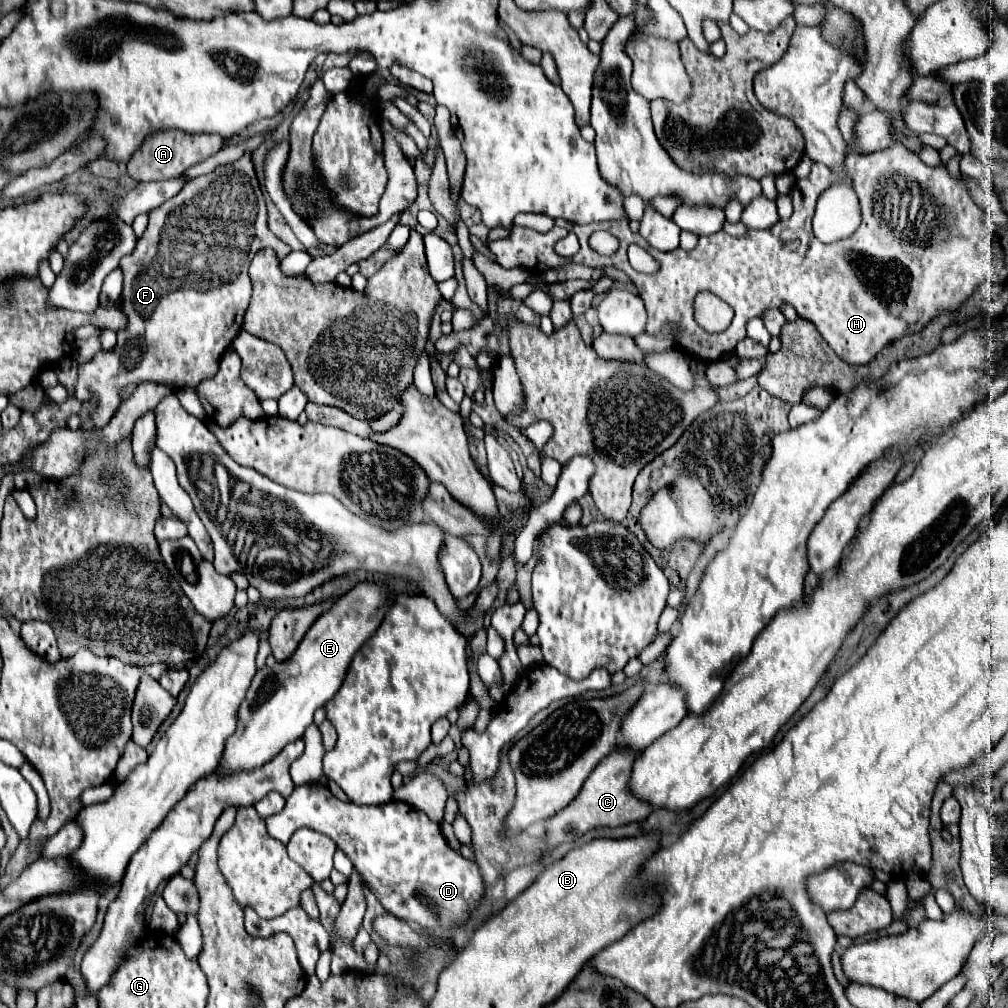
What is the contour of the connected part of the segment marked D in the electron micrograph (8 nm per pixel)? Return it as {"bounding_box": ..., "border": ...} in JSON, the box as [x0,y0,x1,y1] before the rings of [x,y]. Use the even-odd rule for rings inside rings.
{"bounding_box":[266,784,482,932],"border":[[[302,784],[288,796],[282,812],[266,818],[266,828],[272,838],[286,844],[290,836],[304,826],[334,840],[378,896],[384,910],[418,928],[436,932],[448,930],[464,922],[482,896],[478,866],[448,846],[440,824],[406,802],[394,800],[384,806],[346,804],[324,784]]]}

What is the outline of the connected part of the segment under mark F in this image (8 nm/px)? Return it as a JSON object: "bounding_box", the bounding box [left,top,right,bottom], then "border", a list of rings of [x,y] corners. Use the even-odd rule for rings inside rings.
{"bounding_box":[76,152,290,428],"border":[[[250,152],[242,154],[234,164],[218,166],[212,174],[186,182],[172,200],[150,212],[150,222],[138,240],[136,252],[120,260],[124,270],[122,304],[128,314],[128,328],[118,332],[118,344],[112,352],[102,350],[90,362],[78,366],[76,398],[94,406],[90,418],[96,428],[104,428],[110,422],[122,404],[120,392],[128,384],[156,382],[174,390],[184,390],[196,388],[202,380],[216,376],[222,354],[242,330],[242,318],[252,296],[248,266],[260,248],[276,250],[280,260],[290,252],[290,246],[268,228],[266,202]]]}

